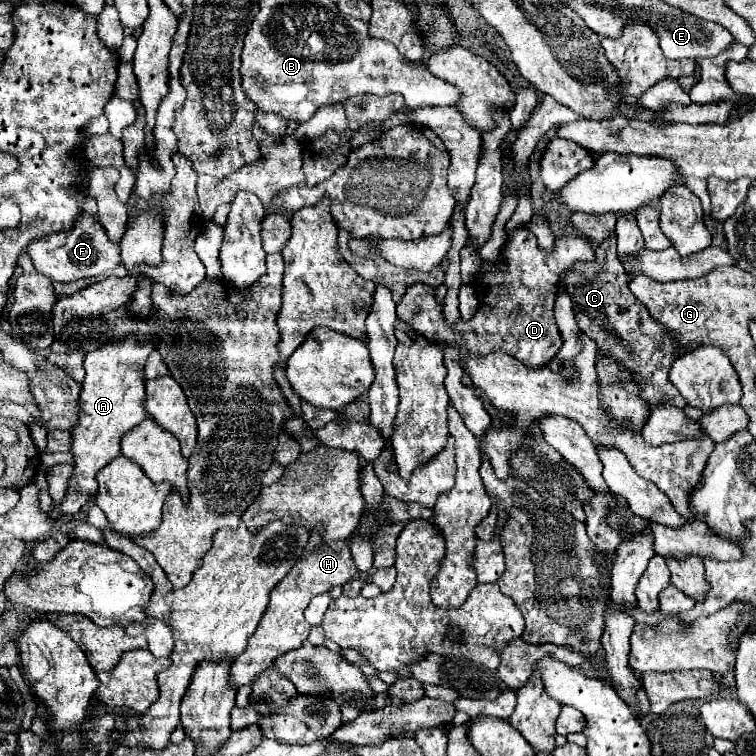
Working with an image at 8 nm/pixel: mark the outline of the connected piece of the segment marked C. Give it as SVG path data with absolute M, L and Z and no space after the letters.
M610 234L598 246L598 258L590 262L578 261L565 273L564 282L568 296L574 302L574 314L580 330L590 336L602 354L622 360L624 368L636 374L636 382L642 386L642 398L654 408L660 398L672 398L672 404L684 408L686 402L680 398L680 392L668 382L668 370L676 356L682 352L672 346L664 326L656 326L642 302L634 298L628 290L628 274L622 264L616 262L616 234Z

